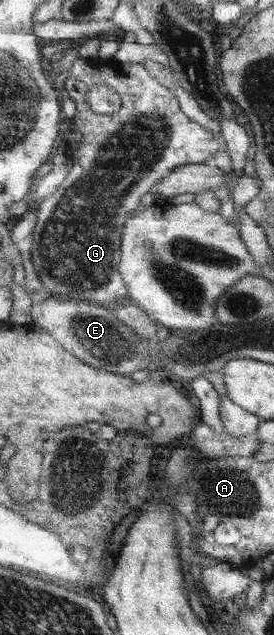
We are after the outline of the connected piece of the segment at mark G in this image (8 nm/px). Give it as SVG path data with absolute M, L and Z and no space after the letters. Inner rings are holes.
M78 58L72 63L72 67L69 69L69 74L64 85L65 91L69 94L69 97L73 100L76 105L76 113L73 119L73 127L81 133L81 138L77 143L77 146L73 149L73 168L70 175L66 178L66 181L62 183L62 186L58 188L58 192L48 196L42 204L39 205L39 212L37 214L37 227L33 233L33 243L31 248L31 261L34 261L34 268L38 273L39 279L41 280L44 291L52 291L52 293L60 293L60 295L70 295L70 297L76 297L76 299L85 299L92 302L98 302L106 305L106 303L119 303L124 302L129 295L129 287L125 282L125 279L120 273L118 263L122 260L122 234L126 226L126 221L129 221L131 215L138 209L142 208L142 197L146 193L151 193L154 188L161 183L163 179L168 177L176 168L182 165L194 165L206 163L208 159L214 157L218 151L224 150L229 156L229 149L227 141L223 137L216 138L212 133L208 132L208 129L201 127L198 123L192 121L178 104L178 99L173 95L173 90L166 88L152 75L150 71L140 63L123 64L113 59L97 60L96 62ZM95 85L109 85L115 89L115 92L122 100L122 107L113 114L101 114L95 112L91 103L87 100L89 89L95 87Z

